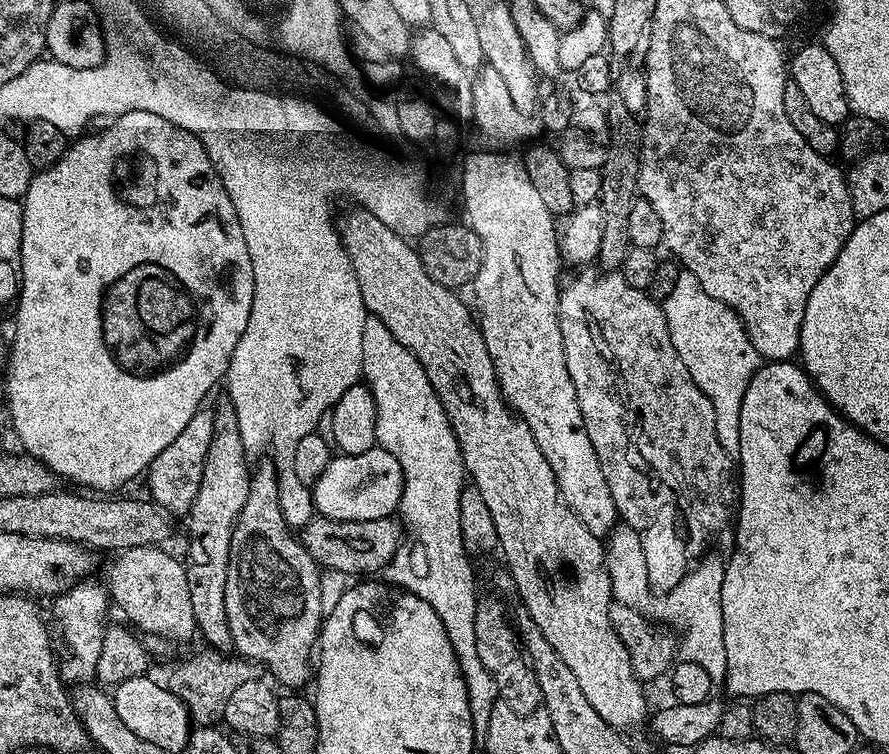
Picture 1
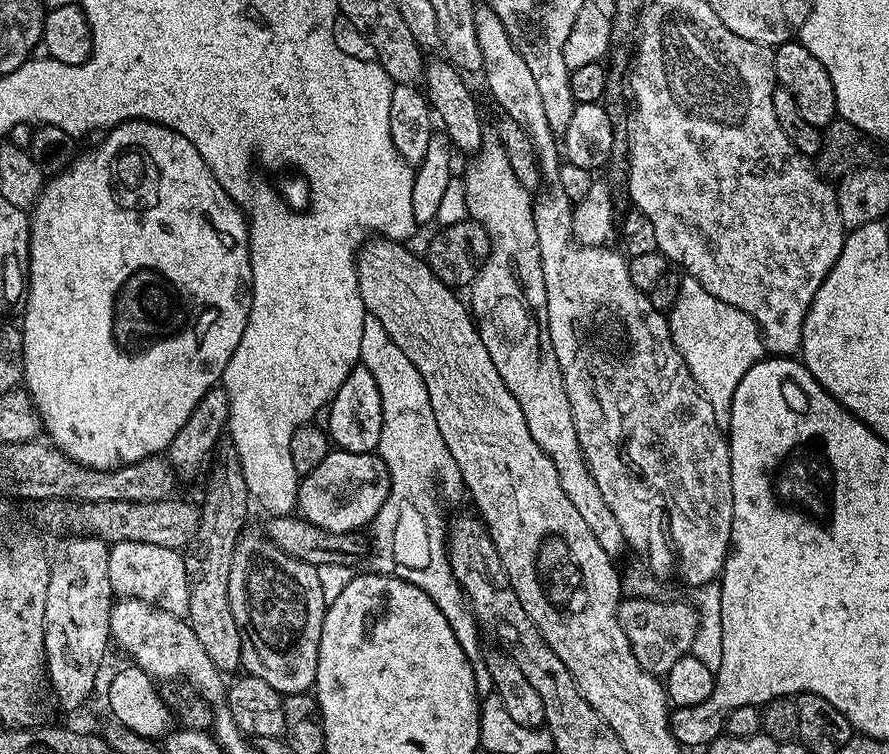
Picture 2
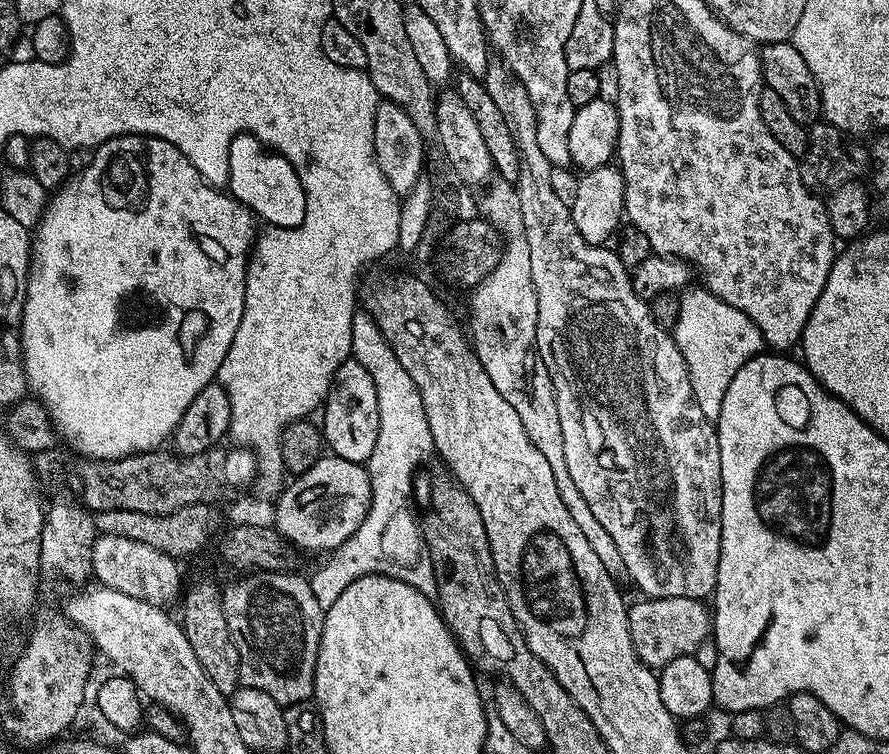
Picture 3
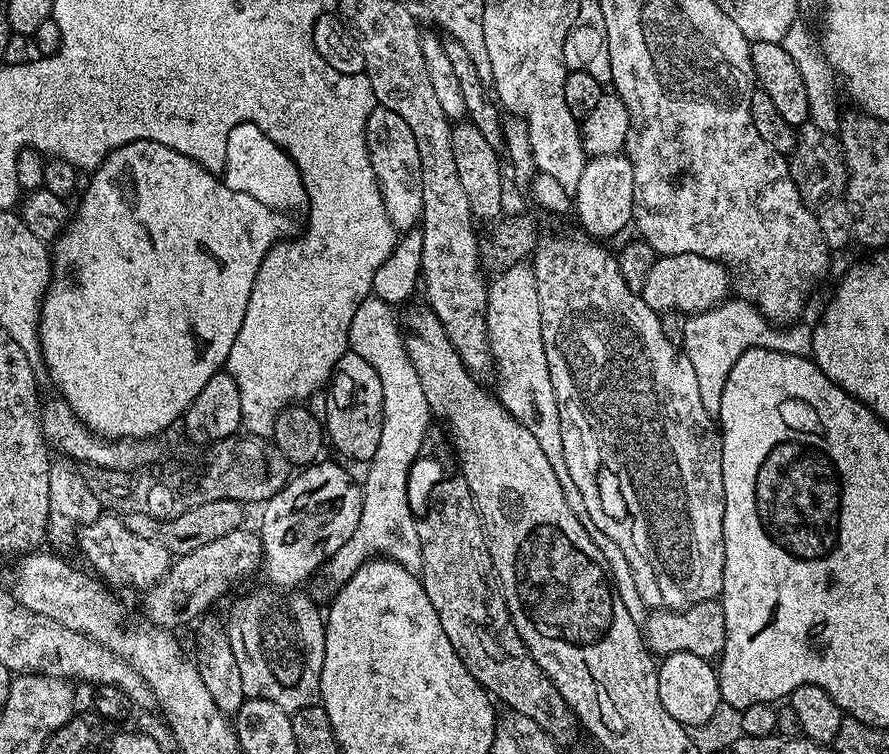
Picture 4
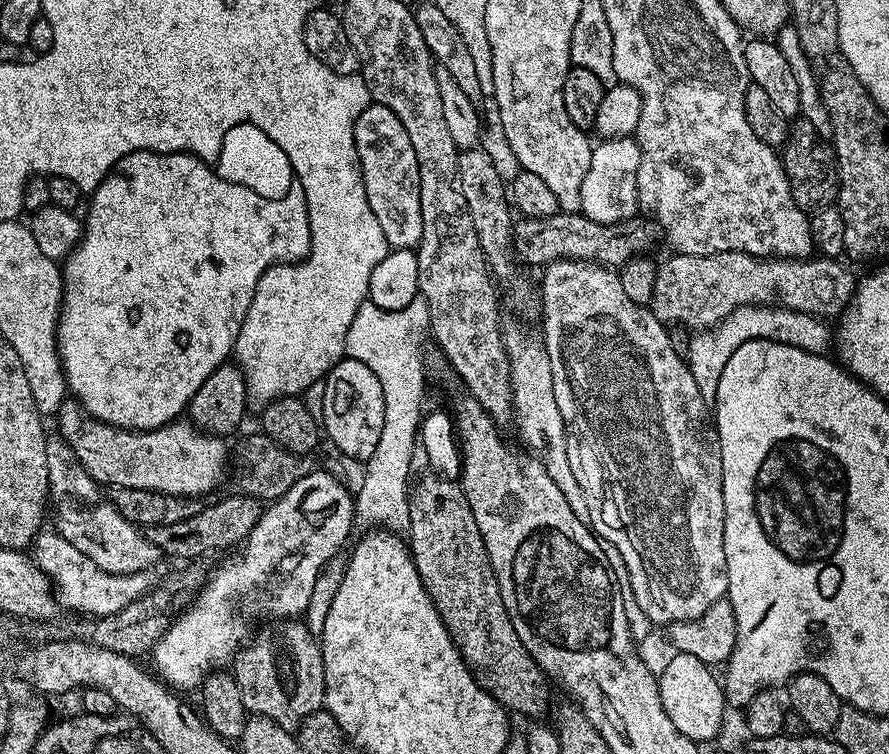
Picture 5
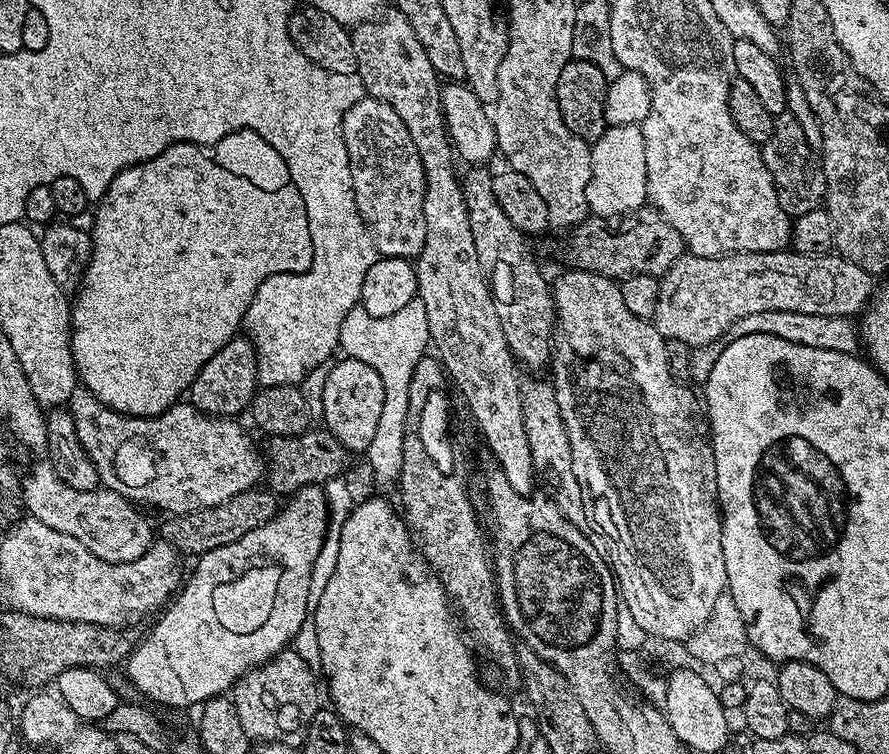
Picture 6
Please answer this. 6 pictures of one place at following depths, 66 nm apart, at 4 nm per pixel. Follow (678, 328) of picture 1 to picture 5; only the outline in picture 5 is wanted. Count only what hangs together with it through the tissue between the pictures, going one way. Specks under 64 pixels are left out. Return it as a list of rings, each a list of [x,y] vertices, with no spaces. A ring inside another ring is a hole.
[[[747,304],[734,310],[725,320],[712,328],[697,331],[688,341],[686,363],[694,374],[694,382],[698,382],[698,390],[702,398],[712,402],[716,398],[718,378],[722,376],[726,362],[730,362],[730,354],[734,354],[734,350],[738,350],[742,342],[769,340],[799,348],[804,344],[820,344],[820,327],[823,324],[825,321],[815,316],[809,320],[796,320],[796,312],[792,308]]]

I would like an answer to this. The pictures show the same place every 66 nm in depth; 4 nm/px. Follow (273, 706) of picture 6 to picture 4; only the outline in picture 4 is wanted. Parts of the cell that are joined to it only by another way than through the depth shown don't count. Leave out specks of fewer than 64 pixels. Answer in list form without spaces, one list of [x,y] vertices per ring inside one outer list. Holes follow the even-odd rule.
[[[276,590],[252,592],[240,600],[228,612],[226,631],[228,641],[238,658],[238,674],[242,674],[242,690],[245,697],[272,702],[289,714],[317,703],[322,678],[322,662],[326,654],[324,637],[325,617],[312,597],[300,590],[281,594]]]

